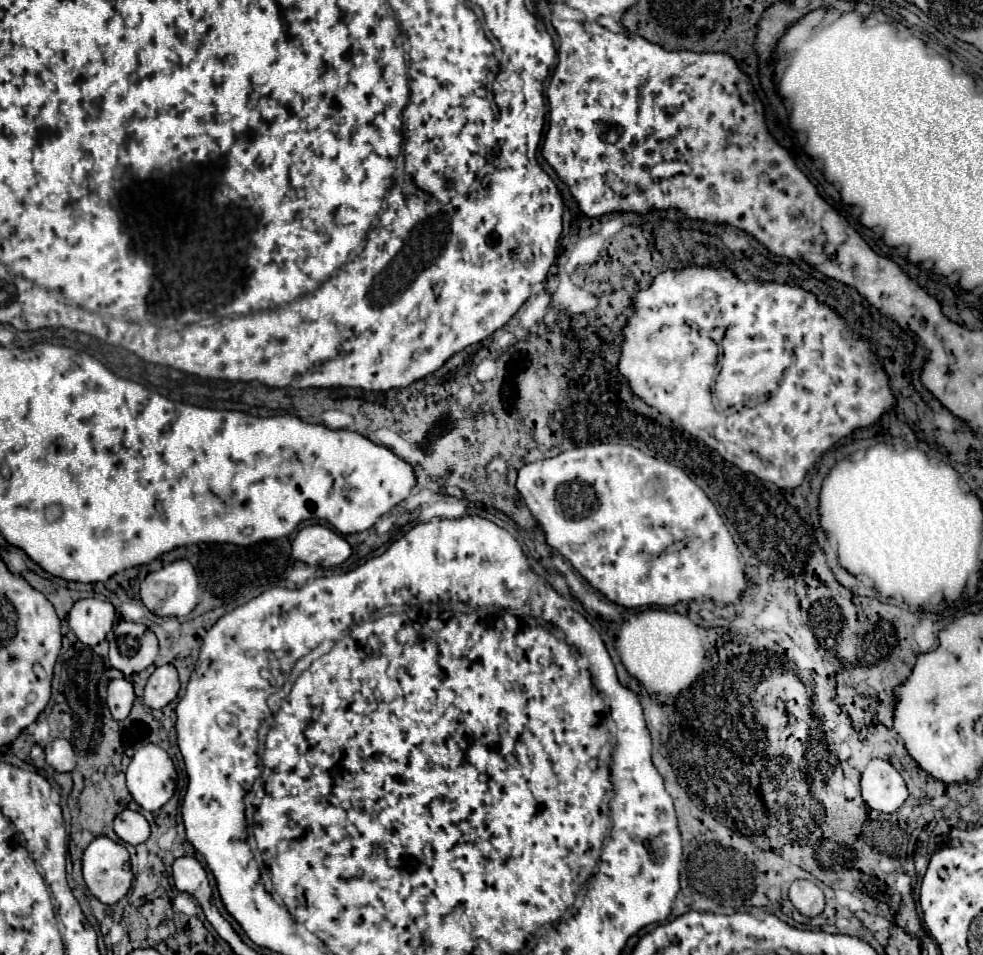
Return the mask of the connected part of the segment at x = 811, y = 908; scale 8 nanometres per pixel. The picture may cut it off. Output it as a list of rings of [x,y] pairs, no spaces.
[[[796,880],[790,886],[790,902],[804,916],[818,916],[824,910],[824,894],[810,880]]]

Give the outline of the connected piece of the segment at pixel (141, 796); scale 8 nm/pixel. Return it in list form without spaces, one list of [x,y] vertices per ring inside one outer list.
[[[156,744],[142,746],[126,770],[126,784],[144,810],[160,810],[176,788],[176,770],[170,756]]]

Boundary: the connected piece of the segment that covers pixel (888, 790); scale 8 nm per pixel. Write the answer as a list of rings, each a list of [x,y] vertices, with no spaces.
[[[880,758],[870,760],[866,770],[862,772],[860,788],[862,788],[864,802],[872,810],[878,810],[884,814],[896,812],[908,798],[906,784],[898,774],[898,770],[894,770],[890,762]]]

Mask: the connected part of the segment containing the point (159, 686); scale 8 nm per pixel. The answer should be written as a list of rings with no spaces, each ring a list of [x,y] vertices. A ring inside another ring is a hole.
[[[172,664],[160,666],[152,672],[152,676],[144,686],[144,704],[154,710],[164,708],[178,696],[178,690],[180,690],[180,682],[176,668]]]

